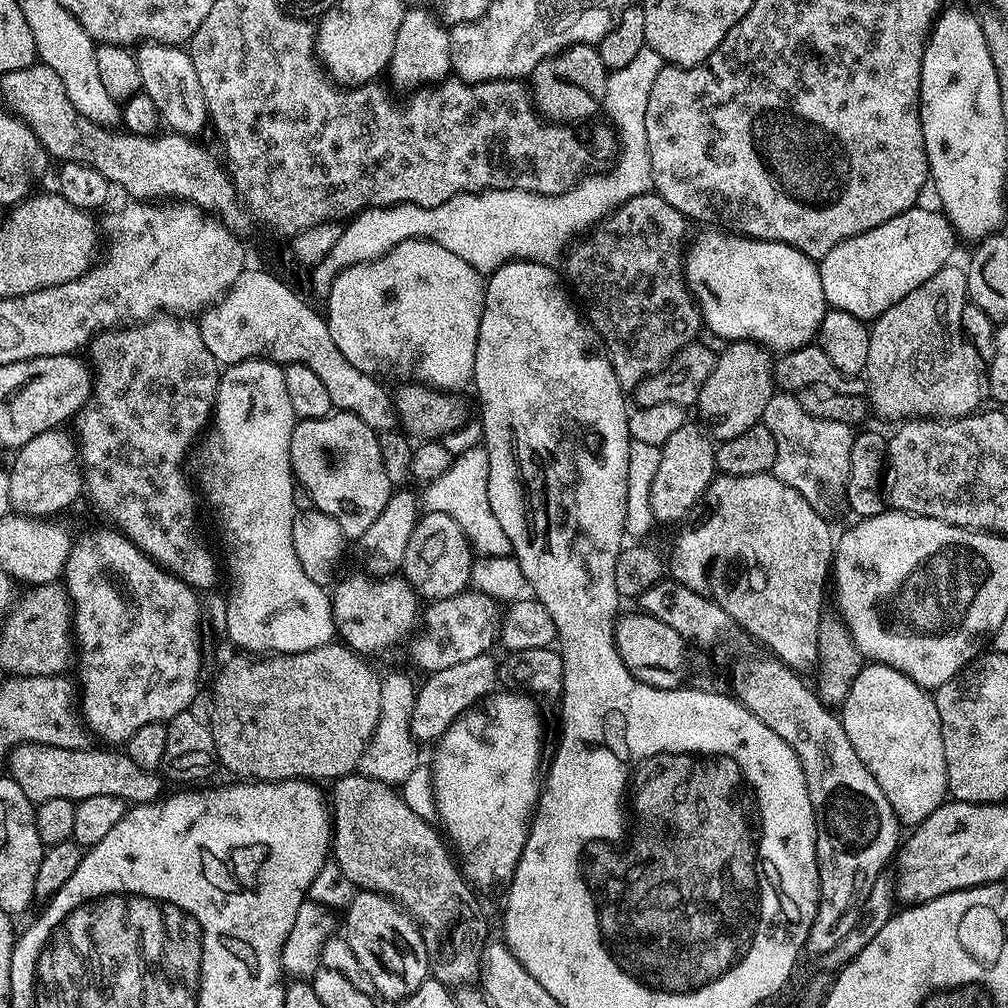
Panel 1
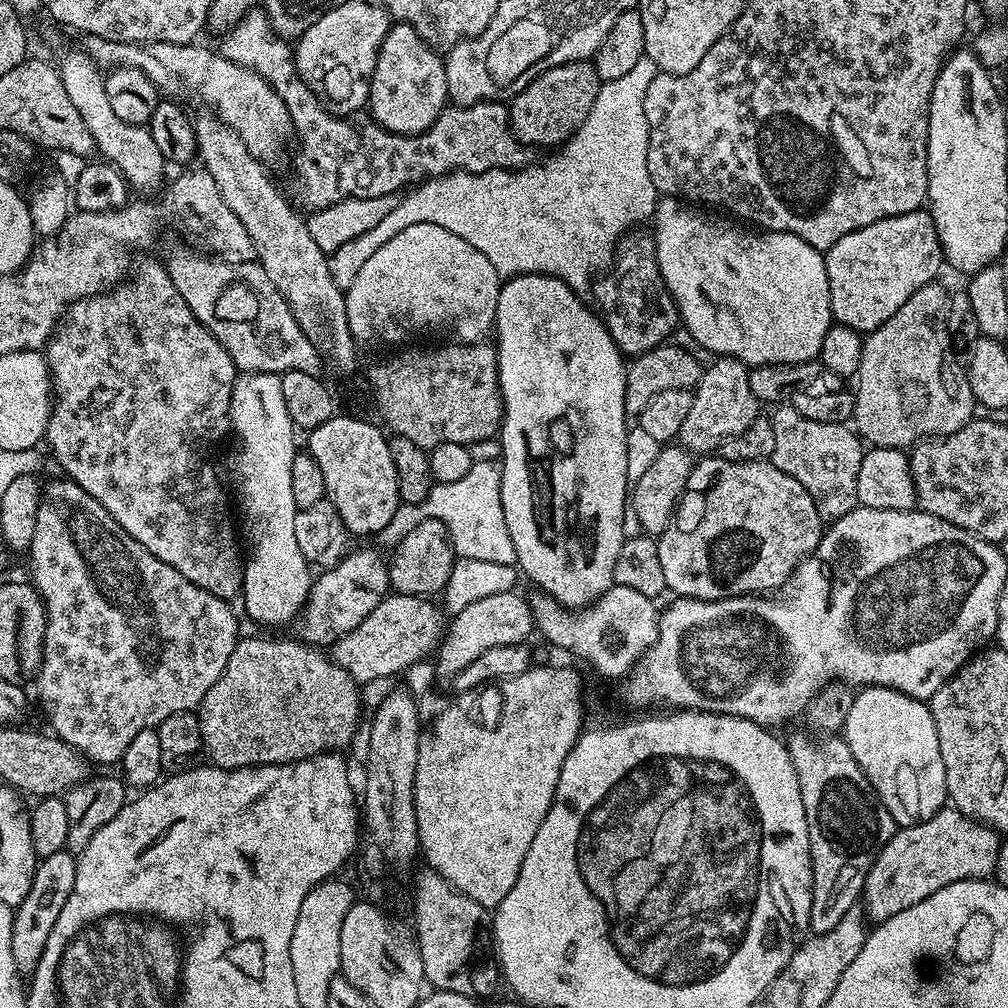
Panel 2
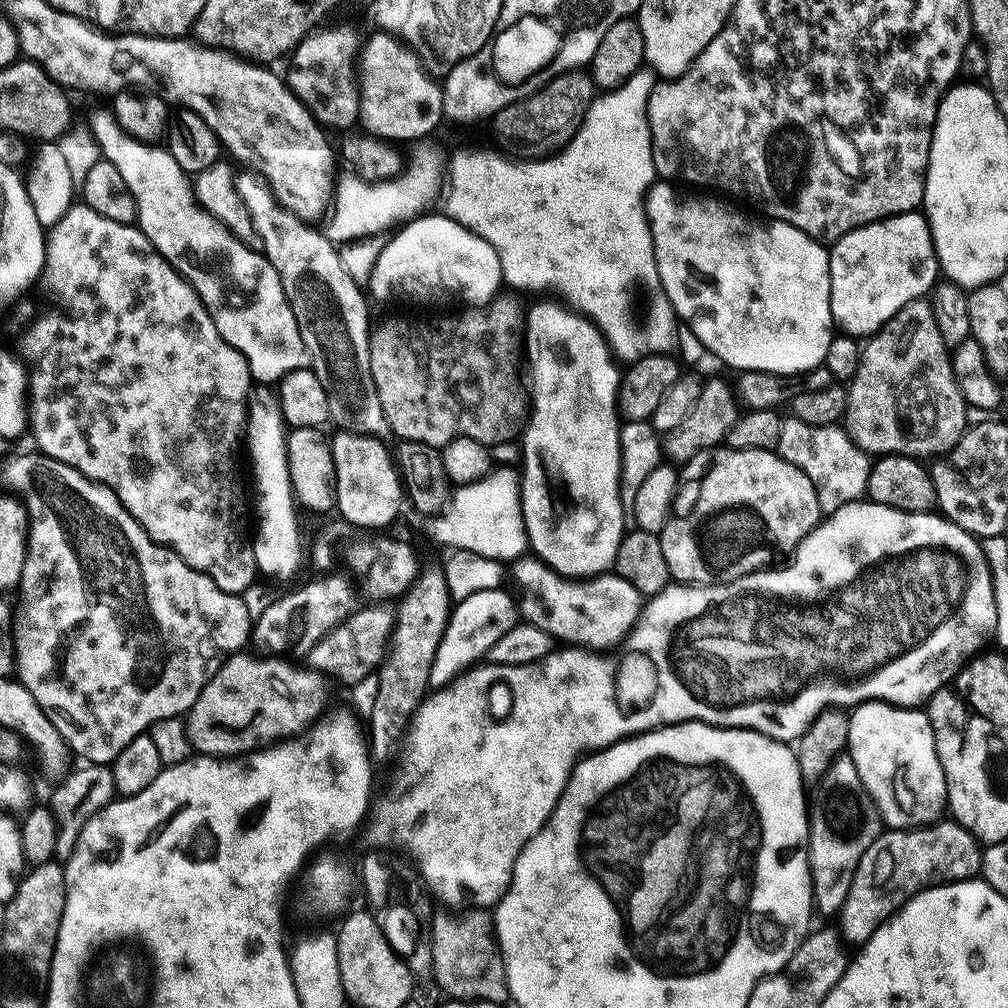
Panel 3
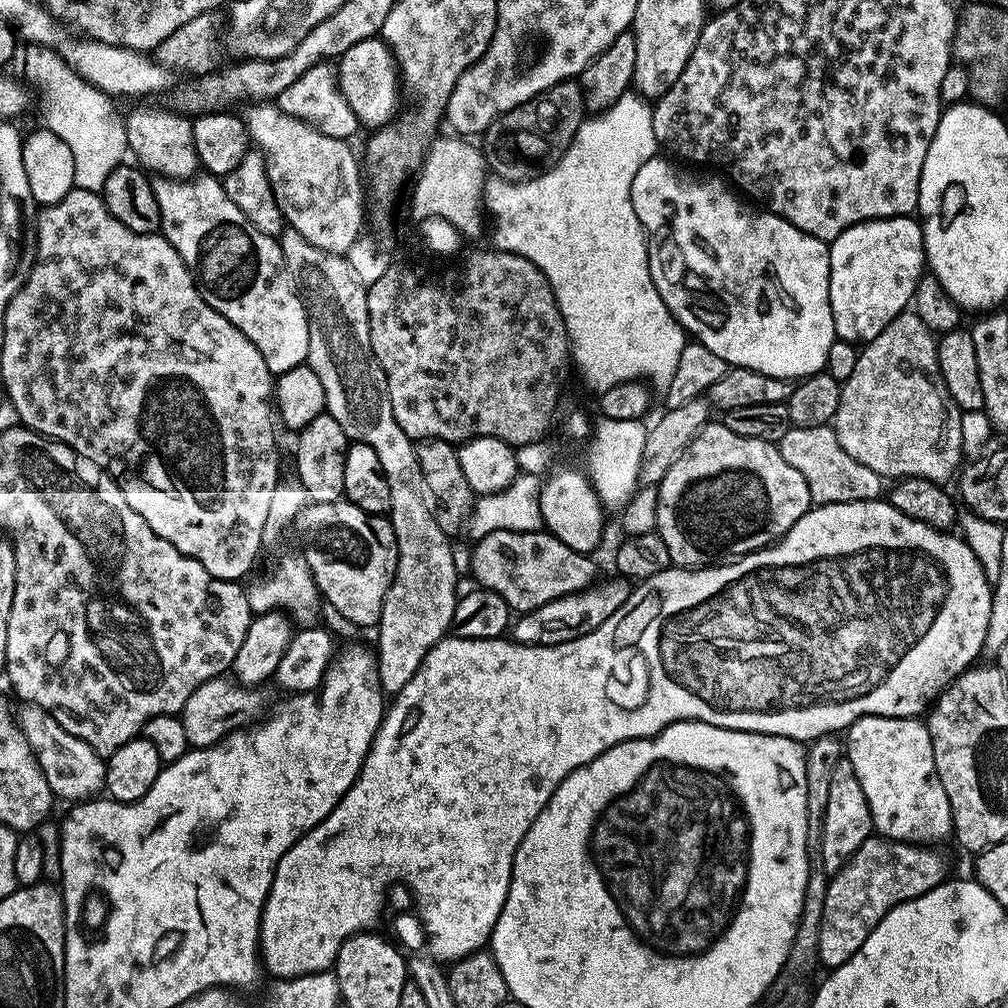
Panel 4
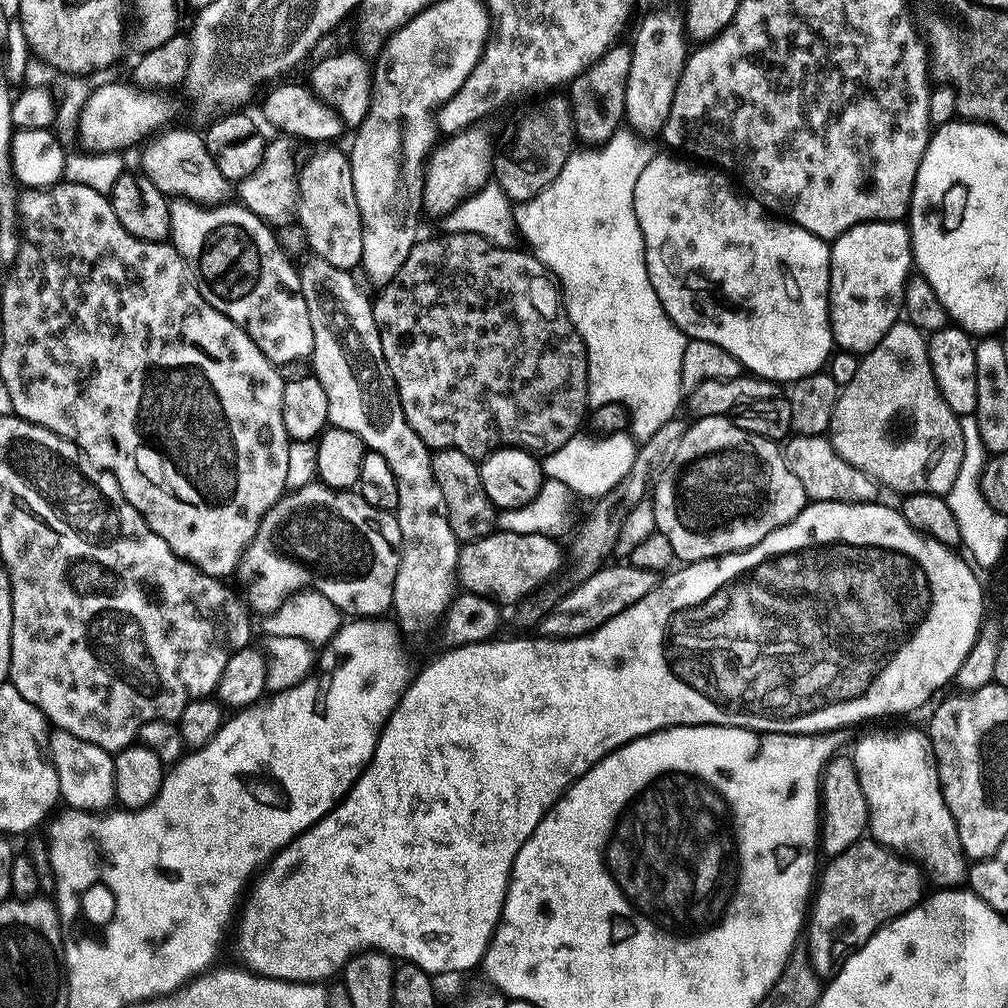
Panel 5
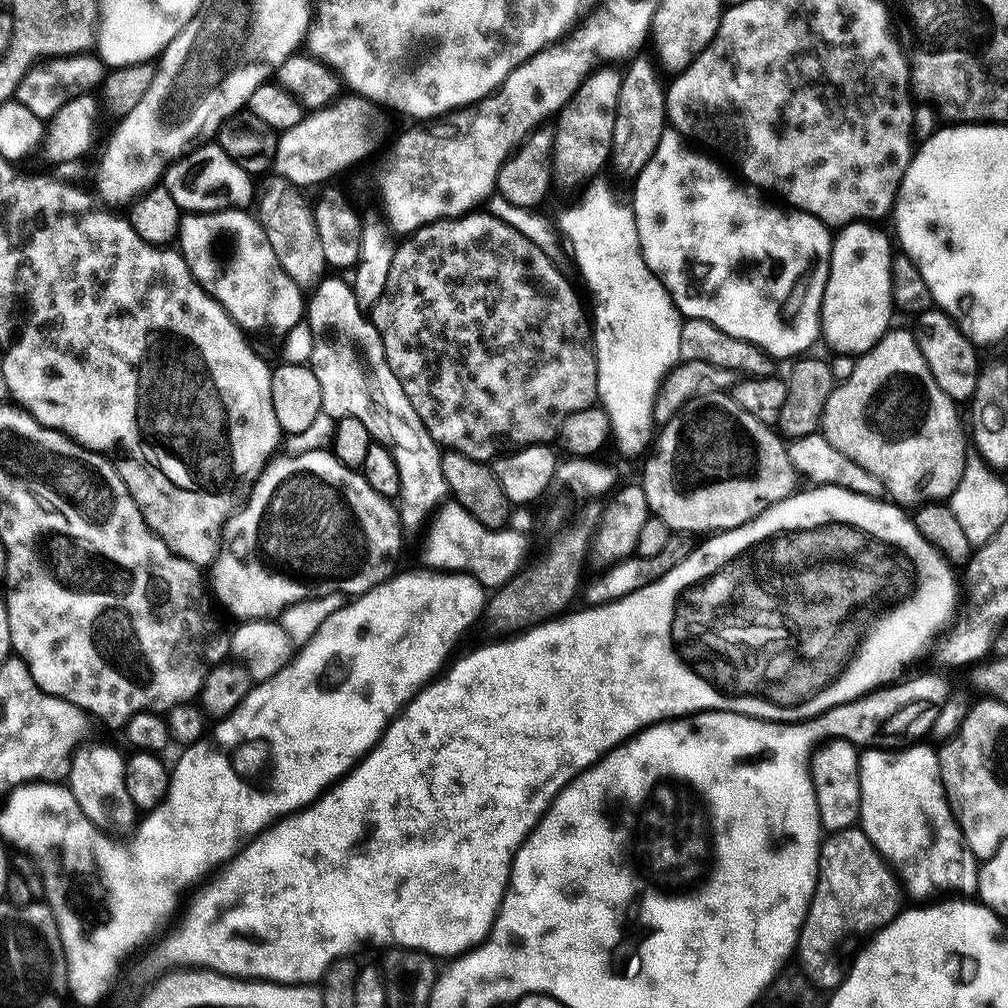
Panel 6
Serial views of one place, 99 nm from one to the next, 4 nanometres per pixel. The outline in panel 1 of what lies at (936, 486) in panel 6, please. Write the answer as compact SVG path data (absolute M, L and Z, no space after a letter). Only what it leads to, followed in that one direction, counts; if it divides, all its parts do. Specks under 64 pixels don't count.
M949 266L938 270L938 274L934 274L934 278L926 278L926 282L922 282L922 286L918 286L918 290L910 290L910 294L906 294L906 298L902 298L902 302L894 302L894 306L890 306L890 310L886 310L882 315L876 317L870 324L870 358L866 358L866 366L862 373L868 382L868 390L866 399L870 405L871 411L876 412L884 420L896 420L895 422L903 422L905 420L956 420L959 416L970 416L973 412L981 407L980 392L982 396L982 361L976 352L964 338L964 331L960 329L962 322L962 310L965 304L969 303L968 298L968 274L963 267L955 268Z

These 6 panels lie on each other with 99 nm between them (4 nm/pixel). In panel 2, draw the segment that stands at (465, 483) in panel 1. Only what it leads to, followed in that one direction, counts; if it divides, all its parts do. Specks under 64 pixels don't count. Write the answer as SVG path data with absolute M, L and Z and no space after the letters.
M477 460L463 478L458 478L458 482L433 483L430 494L422 502L401 503L394 510L394 518L382 526L378 540L391 550L399 549L402 538L427 520L437 520L446 526L448 537L452 539L453 553L457 557L478 558L478 562L516 564L514 542L502 510L500 465L497 461Z

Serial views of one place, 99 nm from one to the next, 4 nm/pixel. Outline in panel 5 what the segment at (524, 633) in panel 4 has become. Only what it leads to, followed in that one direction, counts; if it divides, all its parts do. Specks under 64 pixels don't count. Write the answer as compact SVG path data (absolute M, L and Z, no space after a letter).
M630 562L605 563L596 569L594 574L583 577L540 621L539 631L548 638L567 638L569 636L583 636L599 628L607 620L626 610L634 602L646 598L650 590L654 590L658 583L657 573L642 570Z

